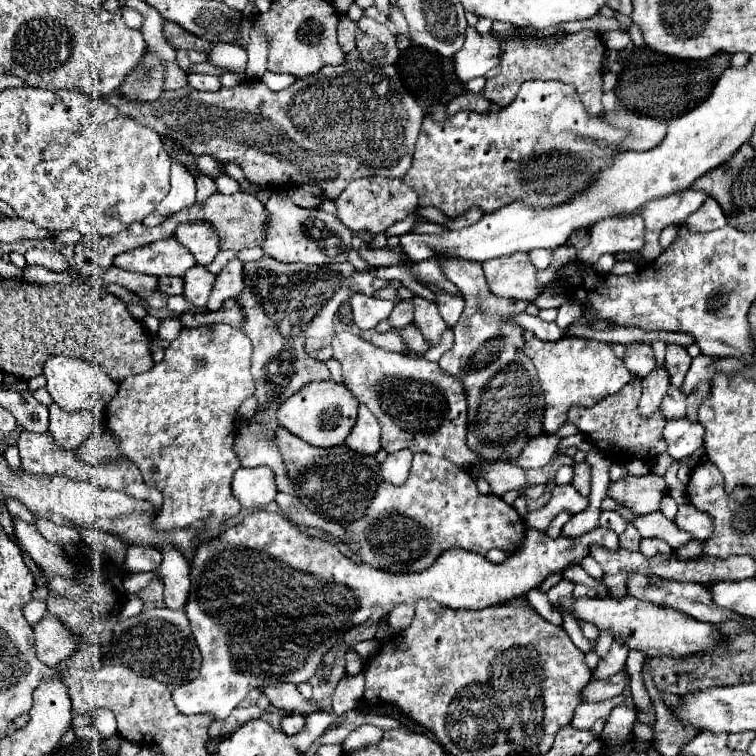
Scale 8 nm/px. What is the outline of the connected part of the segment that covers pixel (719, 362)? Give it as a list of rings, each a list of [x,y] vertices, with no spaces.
[[[696,356],[692,358],[692,364],[690,364],[690,370],[686,374],[686,380],[682,384],[682,392],[688,396],[692,394],[702,382],[706,384],[712,384],[712,378],[716,372],[724,372],[724,374],[730,374],[734,370],[740,370],[744,368],[746,364],[742,360],[736,360],[736,358],[712,358],[712,356]]]

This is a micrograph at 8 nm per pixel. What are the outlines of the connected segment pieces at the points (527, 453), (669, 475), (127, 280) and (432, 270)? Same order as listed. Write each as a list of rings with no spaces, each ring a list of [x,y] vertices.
[[[548,434],[548,436],[536,436],[530,438],[526,442],[526,446],[520,452],[520,458],[510,460],[512,464],[520,466],[520,468],[542,468],[550,462],[550,458],[556,454],[558,444],[560,444],[560,436],[556,434]]]
[[[678,462],[668,468],[668,472],[664,474],[664,480],[666,480],[666,486],[668,486],[668,494],[670,494],[678,504],[684,504],[684,502],[686,502],[686,494],[684,494],[686,486],[676,478],[676,472],[678,472]]]
[[[112,266],[102,278],[108,284],[118,284],[118,286],[124,286],[124,288],[132,290],[134,294],[138,294],[142,298],[148,298],[152,292],[156,292],[156,286],[158,286],[158,278],[128,272],[128,270],[120,270],[116,266]]]
[[[428,260],[428,262],[420,262],[420,264],[406,264],[406,268],[410,268],[416,276],[418,282],[426,282],[426,284],[436,284],[442,292],[446,294],[456,294],[456,296],[462,296],[460,290],[456,290],[456,286],[452,286],[452,282],[448,282],[438,266],[436,260]]]

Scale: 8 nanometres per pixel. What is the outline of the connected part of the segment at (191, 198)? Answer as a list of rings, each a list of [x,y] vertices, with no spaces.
[[[178,162],[172,164],[170,170],[170,192],[168,196],[156,206],[152,214],[148,214],[142,224],[144,226],[158,226],[172,214],[176,214],[182,208],[188,208],[196,204],[196,182],[194,176]]]

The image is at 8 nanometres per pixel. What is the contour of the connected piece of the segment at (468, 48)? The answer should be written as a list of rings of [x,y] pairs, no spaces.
[[[472,26],[466,28],[464,48],[454,56],[456,76],[462,84],[476,76],[484,76],[490,68],[500,62],[500,46],[502,40],[494,36],[480,36]]]

